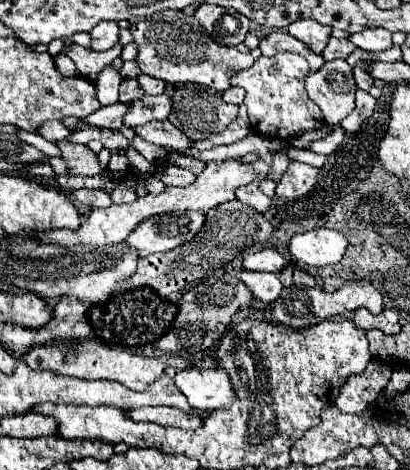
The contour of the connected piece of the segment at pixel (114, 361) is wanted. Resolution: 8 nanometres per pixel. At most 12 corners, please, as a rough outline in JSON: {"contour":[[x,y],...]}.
{"contour":[[96,341],[40,345],[30,369],[78,379],[114,379],[144,391],[180,355],[138,355]]}

